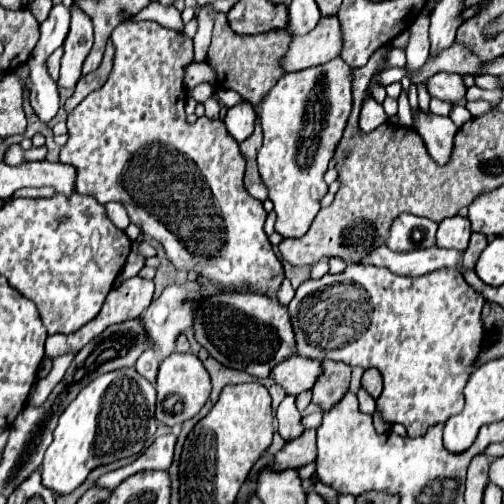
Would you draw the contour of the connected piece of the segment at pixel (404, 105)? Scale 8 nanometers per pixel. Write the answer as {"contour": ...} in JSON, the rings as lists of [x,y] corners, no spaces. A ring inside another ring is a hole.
{"contour":[[[403,92],[403,102],[398,102],[398,112],[397,112],[397,125],[402,127],[411,127],[413,120],[412,120],[412,113],[409,104],[408,95]]]}

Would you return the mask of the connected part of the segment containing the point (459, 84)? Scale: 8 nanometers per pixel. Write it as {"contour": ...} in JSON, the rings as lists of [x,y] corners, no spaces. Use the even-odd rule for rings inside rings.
{"contour":[[[437,72],[435,76],[431,76],[427,82],[427,92],[439,100],[447,100],[447,102],[459,102],[461,98],[465,98],[465,86],[463,86],[463,78],[455,76],[455,74],[447,74],[447,72]]]}

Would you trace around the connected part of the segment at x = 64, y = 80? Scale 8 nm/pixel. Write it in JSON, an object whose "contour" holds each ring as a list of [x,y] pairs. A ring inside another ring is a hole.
{"contour":[[[73,6],[71,10],[71,28],[69,36],[63,42],[63,58],[57,86],[59,88],[75,88],[81,78],[81,66],[93,46],[93,24],[85,12]]]}

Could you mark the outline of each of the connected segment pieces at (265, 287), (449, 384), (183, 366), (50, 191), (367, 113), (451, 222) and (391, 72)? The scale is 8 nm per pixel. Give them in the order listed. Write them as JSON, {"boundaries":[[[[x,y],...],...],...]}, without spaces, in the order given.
{"boundaries":[[[[143,22],[143,24],[119,24],[113,34],[111,40],[115,44],[115,66],[113,72],[109,76],[109,80],[93,94],[89,94],[69,116],[67,116],[67,134],[69,140],[67,144],[61,148],[59,154],[59,162],[63,164],[71,164],[77,170],[77,178],[75,178],[75,192],[79,194],[91,194],[95,196],[95,200],[99,204],[107,204],[107,202],[119,202],[125,206],[129,218],[133,224],[141,226],[141,230],[145,234],[149,234],[151,238],[159,240],[167,252],[167,258],[177,266],[177,268],[185,268],[185,270],[195,270],[215,282],[221,284],[231,284],[231,286],[241,286],[241,284],[249,284],[253,292],[265,294],[265,296],[273,296],[279,290],[279,284],[283,280],[283,266],[279,262],[279,258],[273,252],[273,246],[267,240],[267,234],[263,232],[263,224],[267,218],[267,212],[263,208],[263,204],[259,200],[255,200],[245,188],[243,188],[243,174],[245,174],[245,160],[243,156],[239,156],[239,144],[235,144],[235,140],[231,140],[231,136],[227,136],[225,124],[219,122],[211,122],[207,118],[203,118],[203,124],[187,124],[185,120],[185,100],[187,100],[187,92],[185,92],[185,84],[183,84],[183,76],[185,76],[185,68],[193,62],[193,40],[187,38],[183,32],[165,28],[157,22]]],[[[349,264],[343,274],[327,274],[321,280],[303,282],[289,304],[295,328],[297,354],[305,358],[349,362],[349,366],[377,368],[383,376],[383,394],[377,406],[389,424],[403,424],[409,436],[423,436],[435,424],[445,424],[463,408],[463,388],[471,376],[471,366],[487,346],[487,332],[481,324],[485,298],[465,284],[455,268],[441,268],[427,276],[411,278],[387,272],[387,268]]],[[[173,352],[159,366],[155,390],[157,390],[157,412],[155,412],[157,420],[167,426],[175,426],[193,418],[205,406],[203,400],[207,402],[211,394],[211,382],[209,382],[209,374],[203,362],[195,354]]],[[[52,187],[43,188],[22,188],[15,192],[10,200],[13,198],[27,197],[27,198],[49,198],[55,194],[55,190]]],[[[365,100],[363,102],[363,108],[361,108],[361,114],[359,114],[359,128],[363,132],[373,132],[379,124],[383,124],[387,120],[385,112],[383,112],[383,106],[377,104],[375,100]]],[[[451,216],[451,218],[443,220],[439,224],[439,230],[437,230],[435,246],[465,252],[467,244],[469,244],[469,236],[471,236],[469,226],[471,226],[471,222],[467,218],[461,218],[461,216]]],[[[406,67],[390,68],[378,75],[377,82],[386,87],[391,83],[400,82],[402,78],[406,75],[406,73]]]]}

